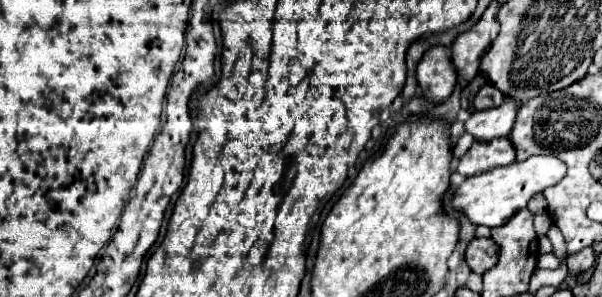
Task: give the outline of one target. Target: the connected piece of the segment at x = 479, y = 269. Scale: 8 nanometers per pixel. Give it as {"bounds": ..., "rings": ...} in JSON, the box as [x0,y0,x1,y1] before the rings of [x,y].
{"bounds":[465,238,495,274],"rings":[[[473,238],[465,250],[465,260],[469,268],[475,274],[485,274],[495,264],[495,242],[489,242],[489,238]]]}

